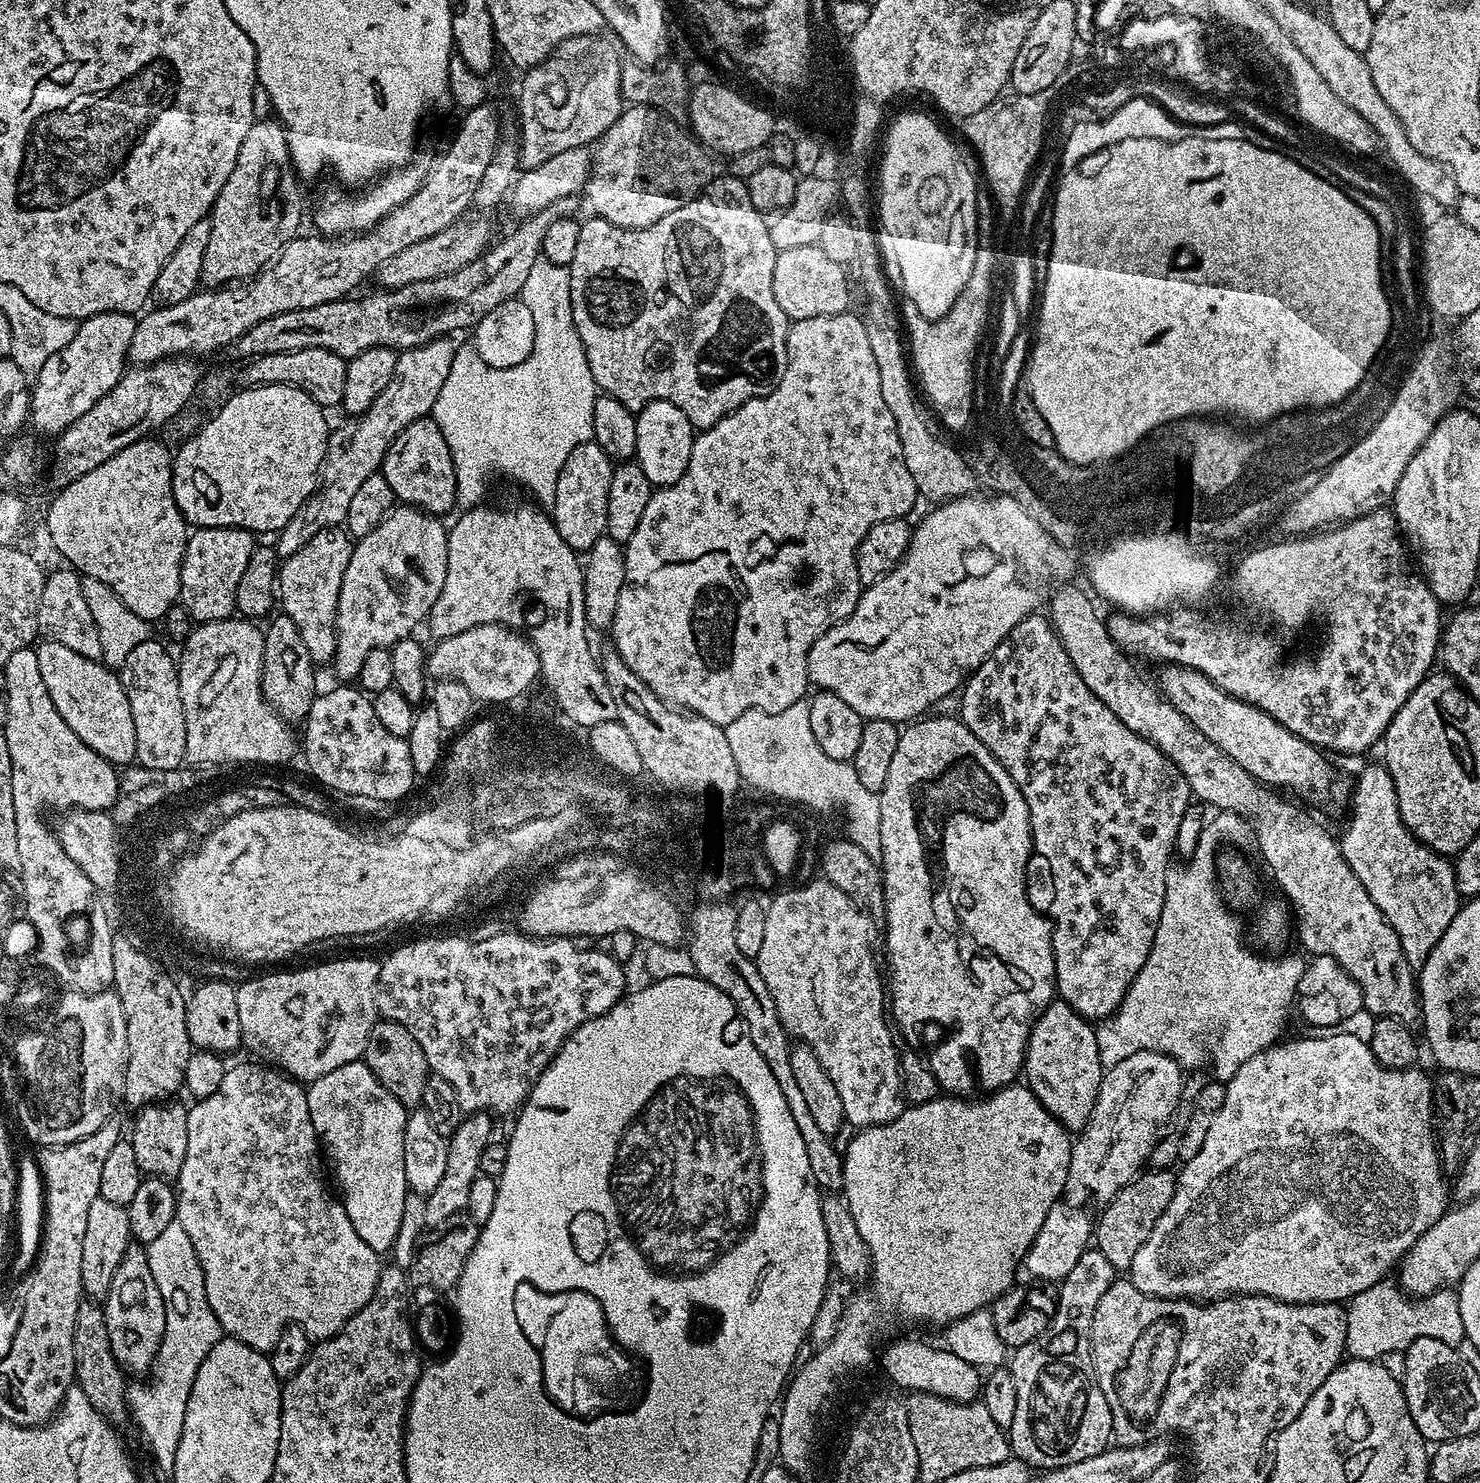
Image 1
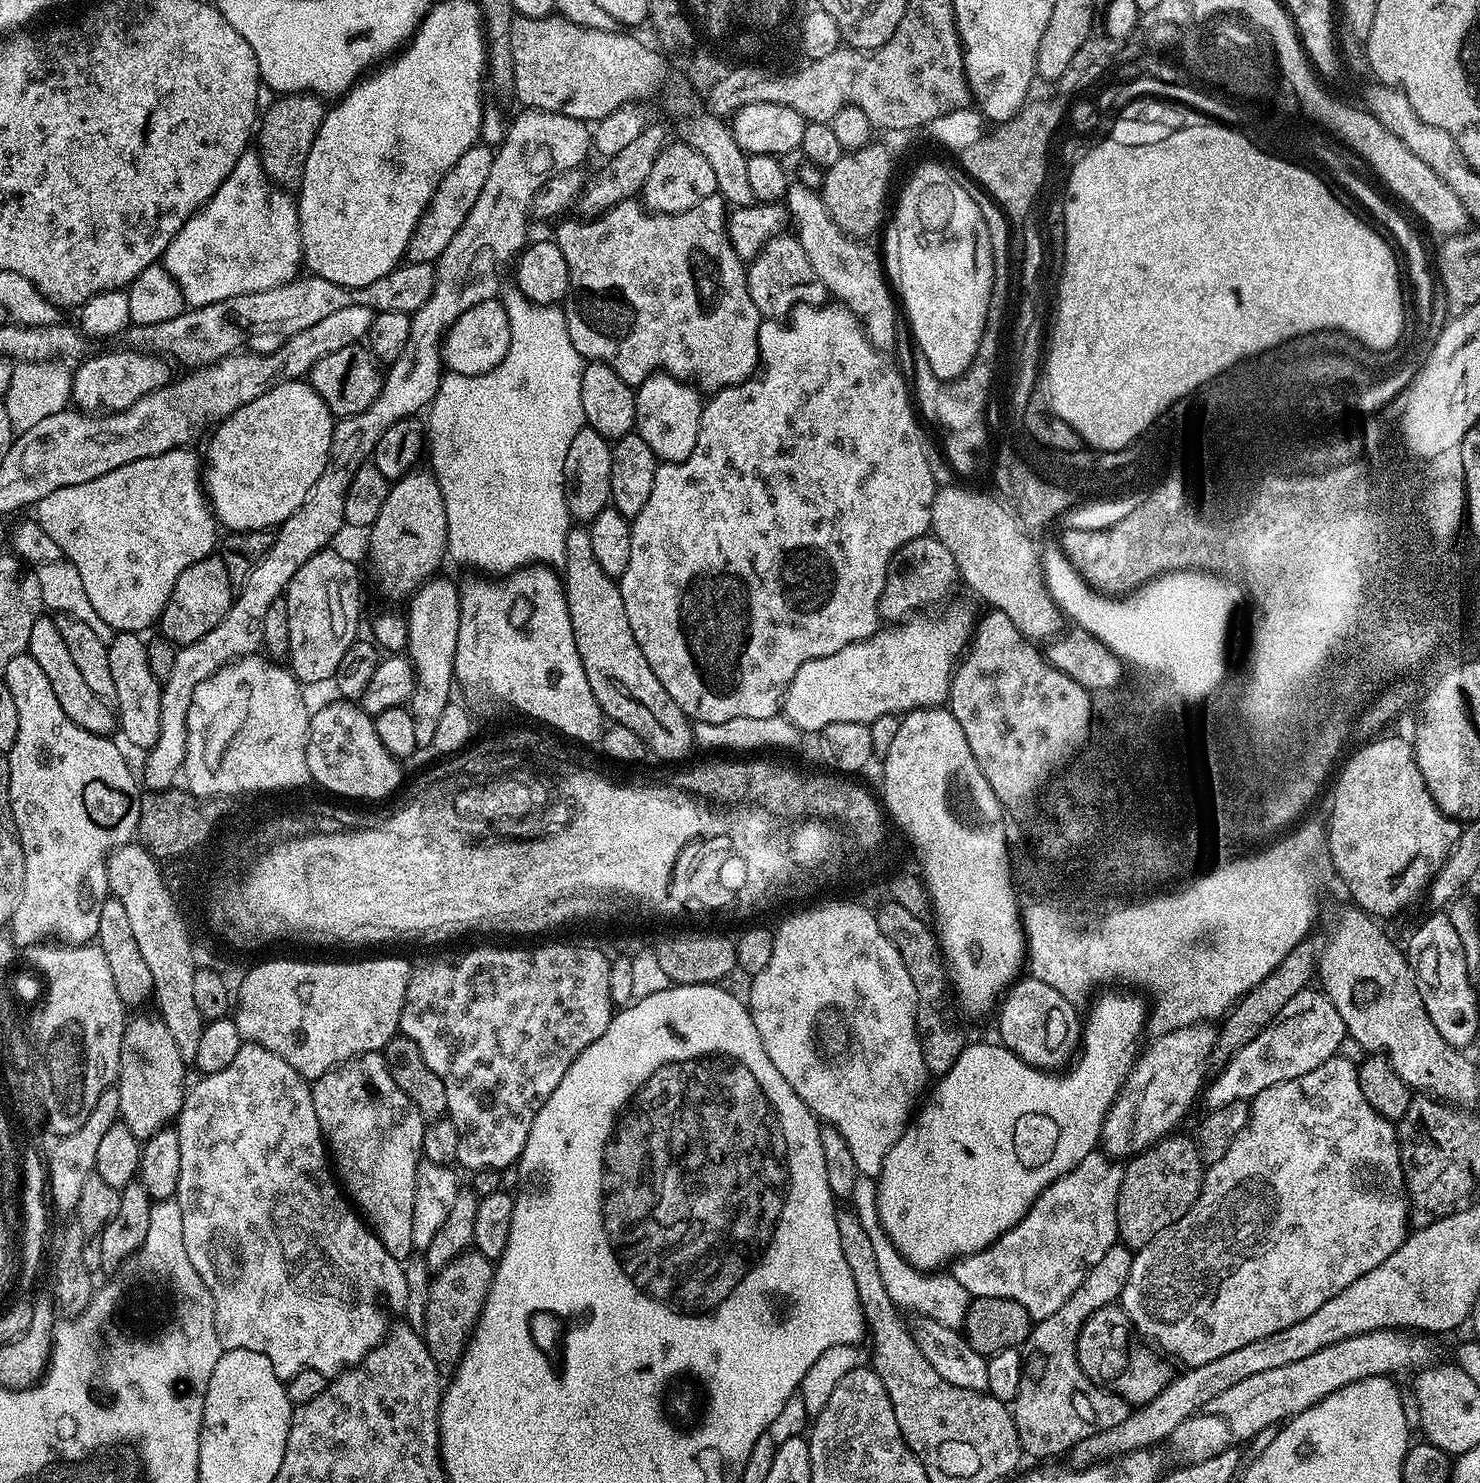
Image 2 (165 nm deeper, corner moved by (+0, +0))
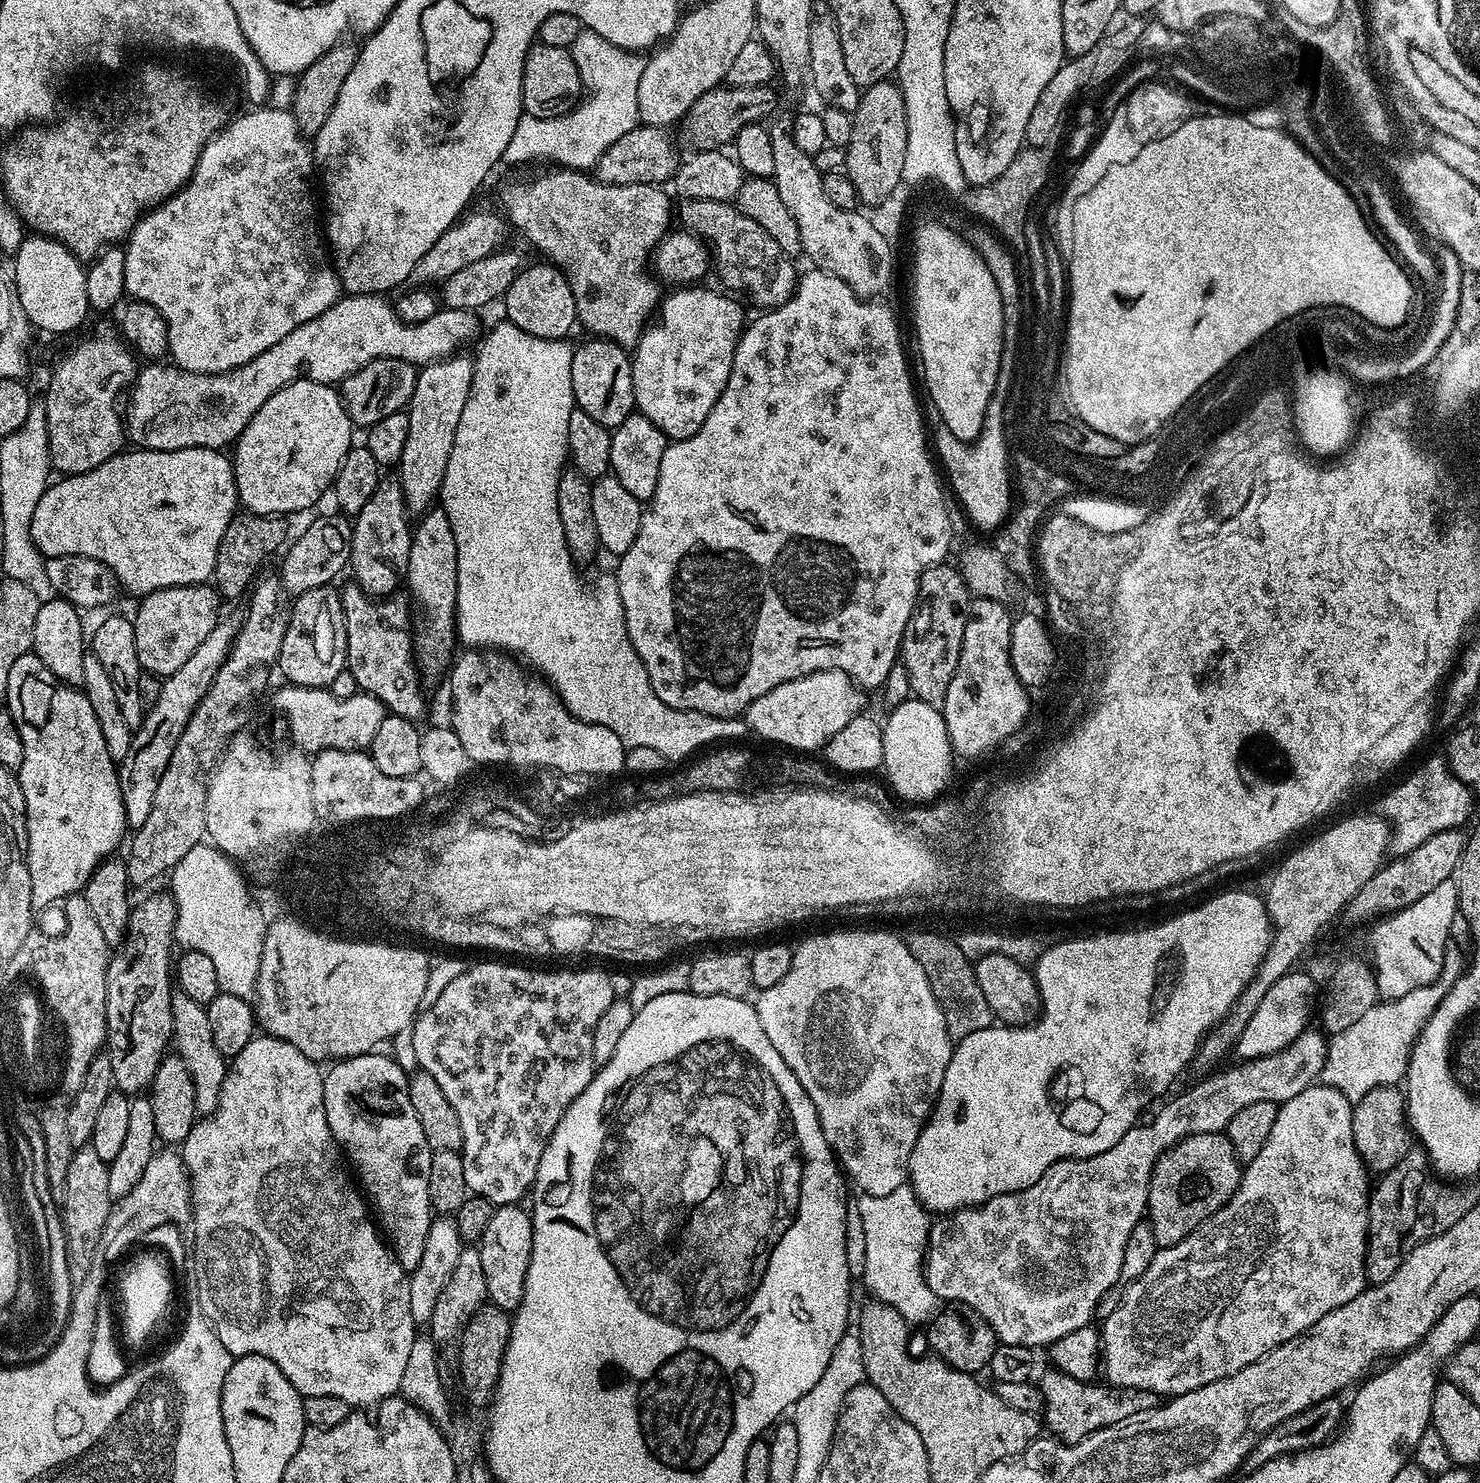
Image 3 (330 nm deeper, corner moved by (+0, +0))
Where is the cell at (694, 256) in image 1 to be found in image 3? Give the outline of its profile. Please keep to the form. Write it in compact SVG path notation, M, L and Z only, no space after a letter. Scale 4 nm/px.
M556 166L551 170L553 172L544 172L541 176L534 177L533 180L512 180L509 184L502 185L500 188L500 204L504 207L502 209L503 215L511 227L513 224L538 251L546 255L543 257L546 257L551 263L566 273L570 282L570 290L574 290L574 306L576 307L576 319L579 327L581 329L584 327L588 331L587 335L589 337L609 340L625 350L635 349L637 342L640 341L640 335L642 335L644 329L648 327L650 321L653 319L654 313L657 311L662 299L662 291L660 292L661 285L649 273L649 277L644 273L644 264L646 268L652 253L655 252L660 241L668 235L670 231L670 225L668 223L674 220L674 204L672 208L667 194L663 192L665 189L654 184L614 186L613 184L604 184L601 180L597 180L591 175L574 168Z

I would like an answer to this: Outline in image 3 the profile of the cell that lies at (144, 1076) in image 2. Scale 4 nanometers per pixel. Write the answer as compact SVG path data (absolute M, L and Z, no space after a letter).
M167 891L148 896L140 905L131 909L124 940L111 953L106 974L106 1022L108 1038L106 1054L114 1066L115 1087L125 1094L140 1094L151 1089L152 1079L164 1060L172 1035L172 994L174 991L174 949L176 906Z

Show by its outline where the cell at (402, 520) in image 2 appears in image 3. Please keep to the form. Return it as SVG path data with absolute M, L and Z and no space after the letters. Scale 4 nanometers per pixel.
M464 355L435 360L417 371L414 394L408 399L406 409L410 430L406 433L406 446L398 465L398 479L409 513L423 514L433 507L440 495L442 478L446 478L446 462L450 462L450 450L454 450L458 418L462 418L476 369L473 357Z

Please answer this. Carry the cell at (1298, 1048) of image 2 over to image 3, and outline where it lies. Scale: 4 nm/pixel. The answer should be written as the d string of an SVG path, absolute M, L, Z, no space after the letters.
M1305 1030L1302 1034L1298 1034L1298 1038L1294 1038L1294 1042L1290 1042L1290 1046L1286 1046L1274 1054L1263 1056L1257 1060L1236 1062L1233 1068L1228 1068L1225 1072L1218 1070L1213 1074L1205 1075L1193 1088L1178 1093L1169 1104L1162 1105L1157 1110L1156 1117L1149 1124L1137 1122L1133 1128L1126 1130L1126 1134L1122 1134L1122 1138L1118 1138L1118 1142L1114 1142L1114 1146L1110 1146L1110 1150L1106 1150L1102 1154L1094 1154L1085 1160L1060 1160L1054 1166L1047 1168L1042 1174L1042 1178L1038 1178L1038 1182L1034 1182L1034 1186L1030 1186L1025 1192L1002 1194L990 1198L985 1204L978 1205L977 1208L960 1208L957 1212L941 1215L937 1219L940 1221L937 1224L935 1221L928 1229L928 1249L924 1252L924 1280L930 1286L930 1290L934 1290L934 1294L941 1301L965 1304L978 1310L978 1314L982 1314L982 1318L986 1318L986 1322L994 1330L997 1341L1002 1344L1017 1344L1036 1350L1039 1349L1039 1344L1041 1346L1050 1345L1058 1338L1066 1338L1066 1334L1074 1334L1074 1330L1089 1327L1093 1323L1092 1315L1095 1314L1100 1299L1115 1286L1116 1280L1121 1279L1122 1254L1126 1250L1126 1241L1130 1239L1130 1230L1134 1230L1134 1226L1138 1226L1145 1219L1148 1211L1150 1178L1158 1158L1162 1158L1162 1154L1166 1150L1170 1150L1178 1141L1187 1136L1224 1132L1230 1118L1234 1118L1234 1114L1238 1114L1238 1110L1250 1106L1250 1102L1274 1102L1279 1106L1284 1101L1294 1098L1294 1094L1302 1094L1302 1090L1317 1083L1320 1080L1323 1063L1326 1062L1328 1040L1323 1031L1312 1031Z

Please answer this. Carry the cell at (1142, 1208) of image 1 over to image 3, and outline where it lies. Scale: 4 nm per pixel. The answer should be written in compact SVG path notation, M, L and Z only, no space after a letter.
M1224 1132L1182 1138L1158 1158L1150 1178L1146 1223L1154 1230L1157 1249L1169 1248L1206 1222L1238 1190L1242 1165Z

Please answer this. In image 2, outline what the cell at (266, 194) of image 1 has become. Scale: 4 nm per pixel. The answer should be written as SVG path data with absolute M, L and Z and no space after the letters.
M289 92L277 95L273 105L259 117L260 161L273 182L295 185L300 181L306 166L306 154L310 154L314 134L318 134L318 126L322 126L325 111L326 104L321 97L311 92Z

